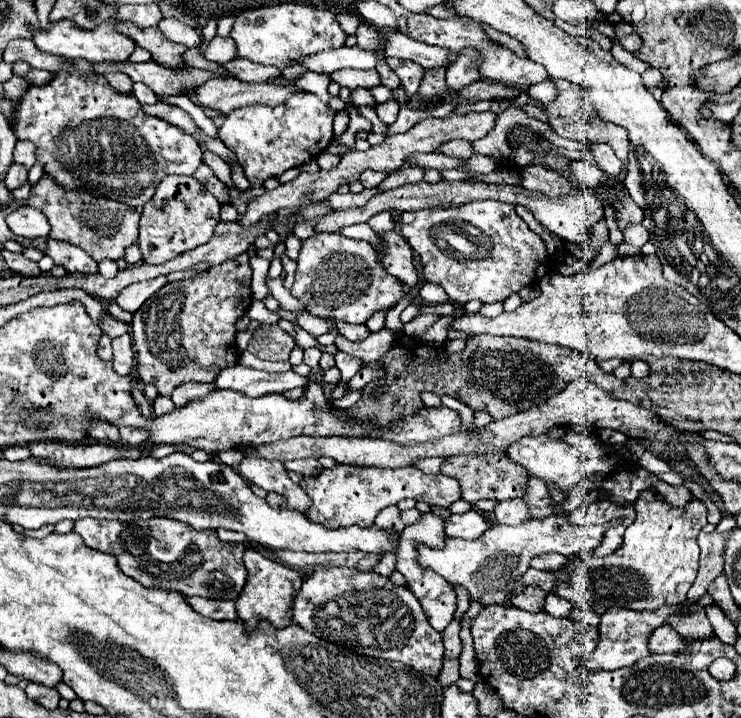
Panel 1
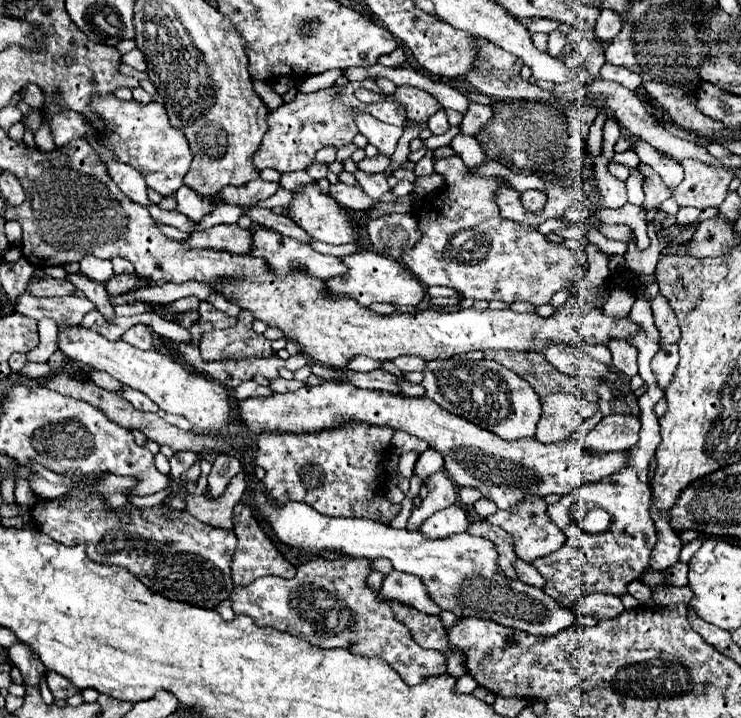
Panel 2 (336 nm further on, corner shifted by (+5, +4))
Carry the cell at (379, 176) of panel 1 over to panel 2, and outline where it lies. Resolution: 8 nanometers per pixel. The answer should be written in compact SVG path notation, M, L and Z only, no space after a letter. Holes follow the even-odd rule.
M331 184L329 194L335 198L335 202L345 210L367 210L373 200L359 188L359 186L347 186L347 184Z

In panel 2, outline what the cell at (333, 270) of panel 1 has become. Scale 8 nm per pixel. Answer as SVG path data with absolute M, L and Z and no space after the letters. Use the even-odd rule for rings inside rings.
M357 252L351 256L345 256L343 262L347 264L347 274L333 278L327 282L327 290L331 296L351 296L355 298L361 306L371 306L373 302L389 302L397 306L417 306L425 292L421 282L399 262L393 258L375 254L375 252Z

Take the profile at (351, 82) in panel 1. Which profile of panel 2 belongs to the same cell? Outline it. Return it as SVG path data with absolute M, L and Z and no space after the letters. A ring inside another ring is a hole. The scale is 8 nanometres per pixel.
M375 156L375 158L365 158L365 160L361 160L361 162L357 164L357 168L365 168L365 170L369 170L369 172L373 172L373 174L379 174L379 172L383 172L383 168L387 168L389 164L391 164L389 158Z

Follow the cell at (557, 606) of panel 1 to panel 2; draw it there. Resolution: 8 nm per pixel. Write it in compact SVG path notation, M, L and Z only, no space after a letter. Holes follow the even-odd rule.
M517 558L517 560L515 560L515 570L517 570L517 580L521 580L521 582L525 582L525 584L529 584L529 586L543 588L545 580L543 580L541 574L539 574L531 564L527 564L525 560Z

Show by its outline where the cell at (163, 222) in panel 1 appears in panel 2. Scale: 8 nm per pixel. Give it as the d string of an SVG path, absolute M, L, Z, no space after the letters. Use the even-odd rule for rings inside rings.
M129 274L113 276L113 278L105 284L107 294L109 294L111 298L115 298L115 296L123 296L123 294L127 294L127 292L131 292L131 290L135 288L137 280L139 280L139 276L129 276Z

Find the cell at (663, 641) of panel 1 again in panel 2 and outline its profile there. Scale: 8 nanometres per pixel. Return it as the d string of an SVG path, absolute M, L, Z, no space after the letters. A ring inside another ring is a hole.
M591 594L585 596L579 604L575 604L575 614L581 616L595 616L597 620L609 620L619 616L625 608L617 596L611 594Z

